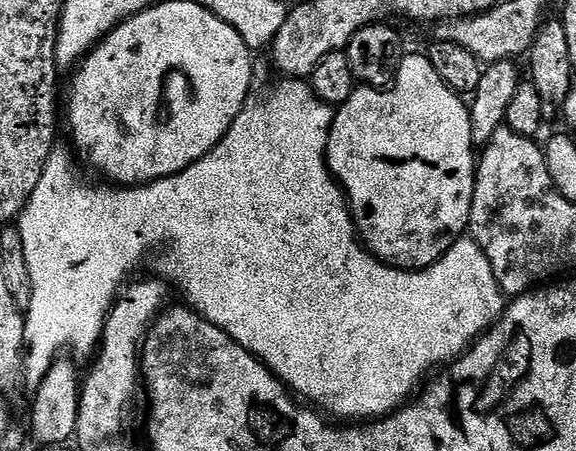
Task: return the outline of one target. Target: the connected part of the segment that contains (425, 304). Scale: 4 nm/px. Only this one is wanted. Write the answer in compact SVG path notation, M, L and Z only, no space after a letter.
M282 79L279 82L263 98L255 96L242 106L233 127L222 136L217 147L208 151L208 155L204 155L184 171L159 181L147 181L145 185L133 187L111 187L106 183L89 185L78 174L75 154L69 148L55 148L46 160L40 183L36 183L36 191L32 191L30 200L22 209L22 216L16 221L18 237L22 240L22 257L26 260L26 273L30 276L30 306L25 306L24 309L26 351L22 359L22 376L27 386L30 384L30 387L37 387L42 382L44 375L48 375L55 361L59 360L61 353L58 352L61 349L70 348L74 352L73 360L78 363L86 360L89 362L95 356L106 326L106 317L117 301L120 290L127 284L126 273L136 272L145 263L149 253L158 253L154 257L154 265L158 268L157 276L165 279L171 286L178 285L179 291L187 297L185 300L189 308L220 327L233 341L240 343L240 347L247 349L253 357L269 367L291 394L297 395L303 402L317 407L331 418L343 417L343 422L346 423L366 423L371 419L390 416L419 392L420 386L435 372L433 369L437 365L446 367L450 362L458 360L487 329L497 323L505 313L508 301L492 271L492 263L488 263L488 255L484 255L473 237L463 235L439 261L432 263L427 269L397 269L385 265L362 244L354 228L354 219L350 216L350 203L342 186L330 172L330 166L326 164L326 144L330 138L335 110L315 95L309 82L302 79Z

